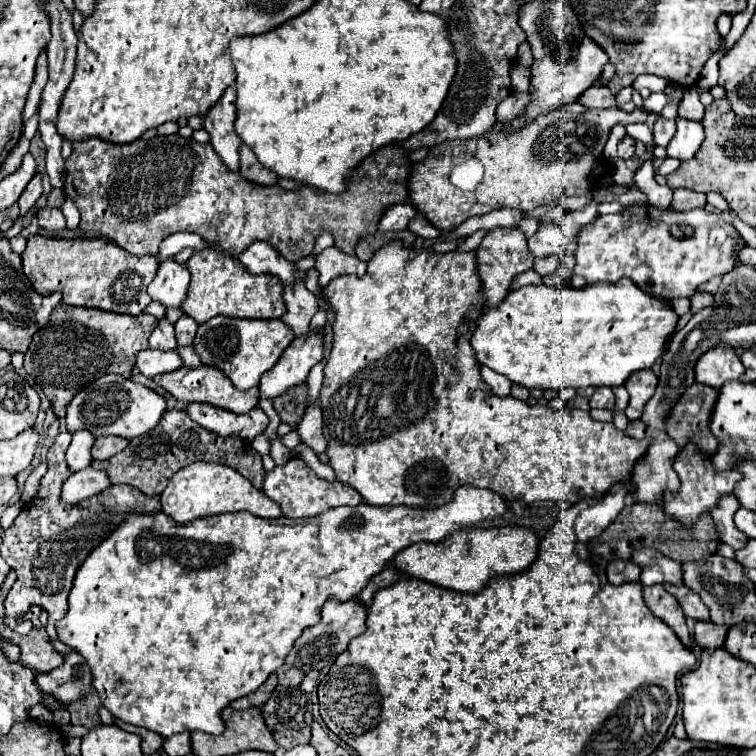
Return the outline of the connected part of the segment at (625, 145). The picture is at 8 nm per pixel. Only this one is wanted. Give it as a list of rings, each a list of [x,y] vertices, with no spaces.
[[[624,136],[618,144],[618,156],[620,158],[632,158],[634,156],[634,148],[636,148],[636,140],[630,136]]]

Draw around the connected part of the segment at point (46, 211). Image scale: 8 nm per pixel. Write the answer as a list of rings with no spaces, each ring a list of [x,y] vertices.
[[[46,206],[46,208],[38,210],[36,218],[38,218],[38,224],[46,230],[64,230],[66,228],[66,218],[64,218],[60,208]]]

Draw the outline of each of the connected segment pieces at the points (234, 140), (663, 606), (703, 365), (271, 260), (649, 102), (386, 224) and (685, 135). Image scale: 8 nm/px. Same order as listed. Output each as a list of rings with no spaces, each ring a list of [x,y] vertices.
[[[228,86],[222,98],[202,116],[204,130],[210,134],[210,144],[218,152],[218,156],[230,166],[230,170],[238,172],[238,148],[242,140],[234,130],[234,114],[236,114],[236,90]]]
[[[662,584],[644,586],[642,596],[644,596],[646,606],[652,610],[652,614],[658,616],[660,620],[664,620],[676,632],[676,636],[682,640],[682,644],[690,648],[690,634],[686,628],[682,608],[678,606],[678,600],[670,592],[666,592]]]
[[[714,346],[714,350],[708,350],[696,362],[696,382],[712,388],[720,388],[728,380],[738,380],[742,372],[744,366],[738,354],[728,346]]]
[[[252,242],[244,252],[240,252],[238,262],[250,270],[250,274],[274,274],[282,282],[294,282],[294,278],[304,280],[304,272],[298,272],[292,262],[282,258],[270,244]]]
[[[664,92],[650,94],[650,96],[644,100],[644,106],[646,106],[646,110],[660,114],[660,112],[662,112],[662,108],[664,108],[664,104],[666,104],[666,100],[668,100],[668,98],[666,98],[666,94],[664,94]]]
[[[406,202],[406,204],[394,204],[386,214],[382,214],[382,220],[378,224],[380,232],[402,232],[406,230],[408,222],[418,214],[418,210]]]
[[[676,118],[676,126],[678,126],[676,134],[666,146],[668,158],[690,160],[704,142],[704,128],[700,122],[692,122],[686,118]]]

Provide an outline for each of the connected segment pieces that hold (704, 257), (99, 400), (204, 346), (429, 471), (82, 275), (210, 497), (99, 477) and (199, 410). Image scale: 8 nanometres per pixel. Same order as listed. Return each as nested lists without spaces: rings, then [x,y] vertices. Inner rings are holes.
[[[650,204],[628,206],[618,214],[598,216],[594,222],[580,230],[574,274],[586,278],[588,284],[618,282],[620,278],[630,278],[638,286],[646,288],[646,292],[652,292],[656,296],[666,296],[670,300],[678,296],[690,298],[700,284],[708,282],[712,276],[730,272],[734,268],[734,250],[738,250],[738,232],[734,230],[734,226],[726,224],[720,214],[710,214],[702,208],[676,212],[658,210]]]
[[[106,374],[96,382],[82,388],[72,402],[68,404],[66,414],[66,428],[68,432],[88,430],[94,436],[122,436],[122,438],[136,438],[140,434],[150,432],[166,412],[166,398],[142,384],[136,384],[128,378],[118,374]]]
[[[214,316],[198,326],[192,346],[202,364],[220,368],[238,390],[248,390],[258,386],[260,376],[278,362],[292,340],[294,334],[282,320],[244,320]]]
[[[390,242],[386,244],[382,250],[378,250],[378,254],[374,254],[374,258],[368,262],[368,272],[358,278],[358,276],[342,276],[342,278],[334,278],[324,290],[324,298],[326,302],[330,304],[330,308],[334,310],[334,346],[332,346],[332,352],[330,352],[330,358],[328,358],[328,364],[324,368],[324,384],[322,384],[322,390],[320,390],[320,408],[322,408],[322,414],[324,414],[324,426],[322,426],[322,432],[324,432],[324,438],[328,440],[328,448],[326,448],[326,456],[328,456],[328,464],[334,468],[336,472],[336,480],[340,482],[346,482],[350,486],[356,486],[356,490],[362,494],[364,502],[372,504],[372,506],[388,506],[388,504],[404,504],[404,506],[414,506],[414,508],[430,508],[430,506],[442,506],[450,500],[450,494],[458,488],[458,486],[464,486],[464,484],[470,484],[470,486],[476,486],[476,488],[492,488],[494,492],[502,494],[506,500],[524,500],[524,502],[544,502],[544,500],[566,500],[566,502],[578,502],[580,498],[590,498],[590,496],[604,496],[606,490],[616,484],[616,482],[624,482],[632,476],[632,468],[634,468],[634,462],[646,452],[646,446],[650,444],[650,438],[642,438],[642,440],[634,440],[630,436],[626,436],[624,432],[616,430],[612,422],[598,422],[598,420],[592,420],[590,412],[586,410],[578,410],[578,408],[562,408],[562,410],[554,410],[550,406],[528,406],[526,402],[518,400],[518,398],[512,398],[512,396],[496,396],[490,386],[486,386],[486,382],[482,382],[482,376],[480,376],[480,370],[478,370],[478,364],[474,364],[474,350],[470,346],[470,332],[468,334],[462,334],[458,336],[458,328],[460,324],[464,324],[468,320],[468,324],[472,326],[476,320],[478,320],[478,314],[480,314],[480,308],[482,308],[482,294],[480,294],[480,278],[476,274],[476,262],[474,262],[474,252],[448,252],[448,254],[436,254],[436,252],[428,252],[428,250],[418,250],[418,248],[402,248],[400,242]]]
[[[30,236],[22,254],[22,268],[38,294],[62,292],[62,302],[70,306],[100,308],[118,314],[138,316],[150,304],[146,292],[158,270],[156,256],[132,256],[114,242],[100,238],[58,240],[46,236]]]
[[[194,462],[182,470],[178,470],[178,474],[174,474],[174,478],[170,480],[170,484],[166,486],[166,490],[160,496],[162,502],[162,510],[174,518],[176,522],[192,522],[196,518],[204,518],[204,516],[214,516],[214,514],[222,514],[222,512],[240,512],[246,510],[254,516],[262,516],[262,518],[280,518],[282,510],[276,506],[274,500],[270,500],[262,490],[254,488],[250,482],[246,482],[246,478],[230,468],[230,466],[222,466],[222,464],[214,464],[214,462]]]
[[[92,466],[80,472],[74,472],[62,486],[62,500],[70,506],[88,500],[90,496],[102,492],[104,488],[108,488],[110,482],[106,478],[106,474],[102,474],[102,470],[94,470]]]
[[[192,402],[188,404],[186,412],[196,424],[200,424],[206,430],[212,430],[222,436],[242,438],[242,440],[252,440],[268,426],[268,416],[260,408],[254,408],[248,414],[234,414],[210,404]]]

